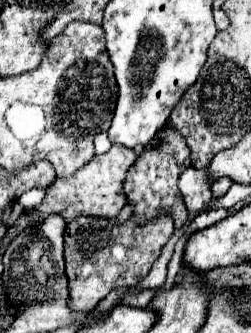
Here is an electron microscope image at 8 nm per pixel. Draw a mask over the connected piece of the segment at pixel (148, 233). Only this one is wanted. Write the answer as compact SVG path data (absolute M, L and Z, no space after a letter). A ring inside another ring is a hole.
M168 214L146 220L144 224L136 224L130 218L124 222L124 236L122 224L118 222L108 218L76 216L64 232L64 260L70 286L68 306L78 312L90 312L108 292L124 286L136 286L150 272L172 234L174 218Z

